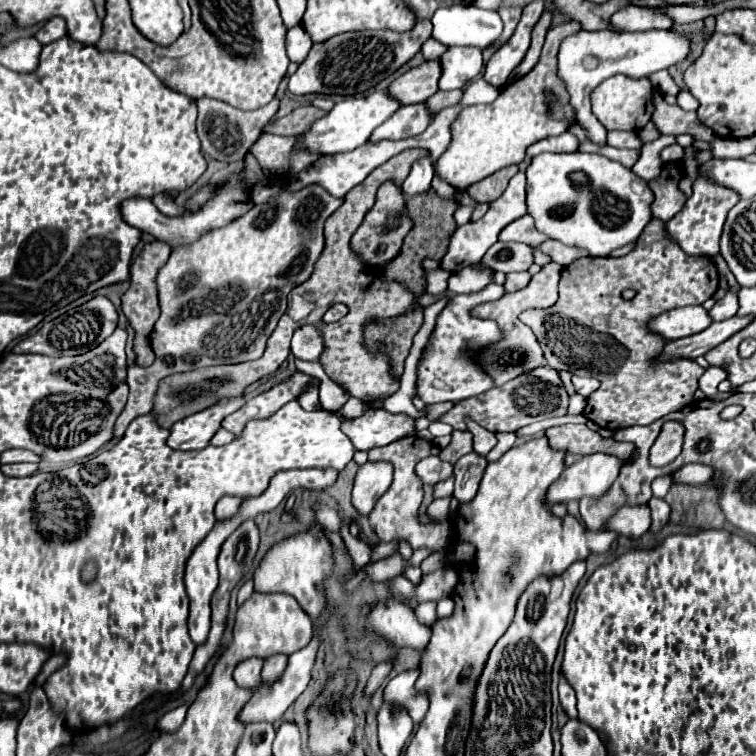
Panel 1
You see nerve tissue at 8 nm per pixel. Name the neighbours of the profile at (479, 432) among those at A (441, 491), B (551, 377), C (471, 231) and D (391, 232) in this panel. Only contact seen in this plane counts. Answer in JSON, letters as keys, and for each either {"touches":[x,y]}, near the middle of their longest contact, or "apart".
{"A":"apart","B":{"touches":[477,424]},"C":"apart","D":"apart"}

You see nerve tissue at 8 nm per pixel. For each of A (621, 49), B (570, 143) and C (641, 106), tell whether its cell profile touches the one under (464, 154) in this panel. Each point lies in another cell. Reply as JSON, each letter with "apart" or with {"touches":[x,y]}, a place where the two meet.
{"A":{"touches":[558,50]},"B":{"touches":[543,138]},"C":"apart"}

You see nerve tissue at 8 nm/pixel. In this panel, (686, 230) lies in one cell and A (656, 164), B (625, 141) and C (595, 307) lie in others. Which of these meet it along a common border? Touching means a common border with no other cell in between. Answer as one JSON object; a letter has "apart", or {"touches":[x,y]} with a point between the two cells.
{"A":"apart","B":"apart","C":{"touches":[682,246]}}

